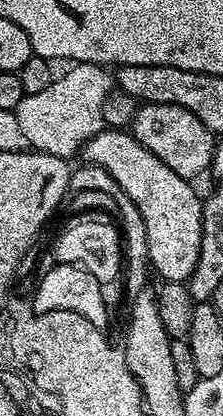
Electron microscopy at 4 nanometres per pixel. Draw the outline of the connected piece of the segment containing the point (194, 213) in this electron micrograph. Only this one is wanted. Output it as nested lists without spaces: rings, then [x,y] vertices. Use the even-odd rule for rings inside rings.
[[[104,128],[100,134],[87,141],[81,151],[82,157],[93,166],[100,166],[117,182],[126,196],[140,209],[141,217],[145,222],[145,231],[148,236],[148,256],[150,269],[160,274],[163,282],[186,283],[191,277],[193,268],[197,268],[197,260],[201,252],[201,232],[203,231],[203,198],[194,190],[188,179],[177,176],[173,168],[161,164],[149,148],[145,148],[127,130],[113,130]]]

